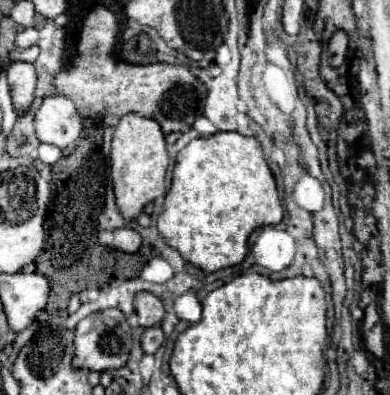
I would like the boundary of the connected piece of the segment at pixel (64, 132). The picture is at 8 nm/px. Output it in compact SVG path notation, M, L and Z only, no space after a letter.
M64 94L46 96L34 116L34 128L40 142L58 148L76 146L82 138L84 124L74 102Z

